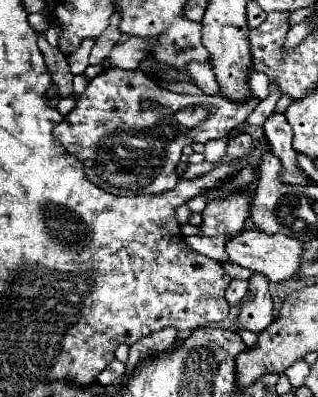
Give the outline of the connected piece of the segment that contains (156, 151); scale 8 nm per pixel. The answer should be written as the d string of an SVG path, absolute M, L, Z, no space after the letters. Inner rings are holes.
M105 69L101 75L89 81L75 109L53 129L53 137L69 155L75 155L85 165L85 175L99 189L105 189L111 195L129 197L149 193L157 195L177 185L175 167L185 145L227 137L233 127L247 119L257 103L259 99L255 97L249 101L249 105L233 105L233 101L223 101L221 95L179 95L157 87L143 73ZM143 97L149 97L149 101L155 101L159 107L141 111L139 99ZM191 107L207 109L207 119L193 129L179 129L179 125L169 127L169 119L173 123L173 115L177 111Z

